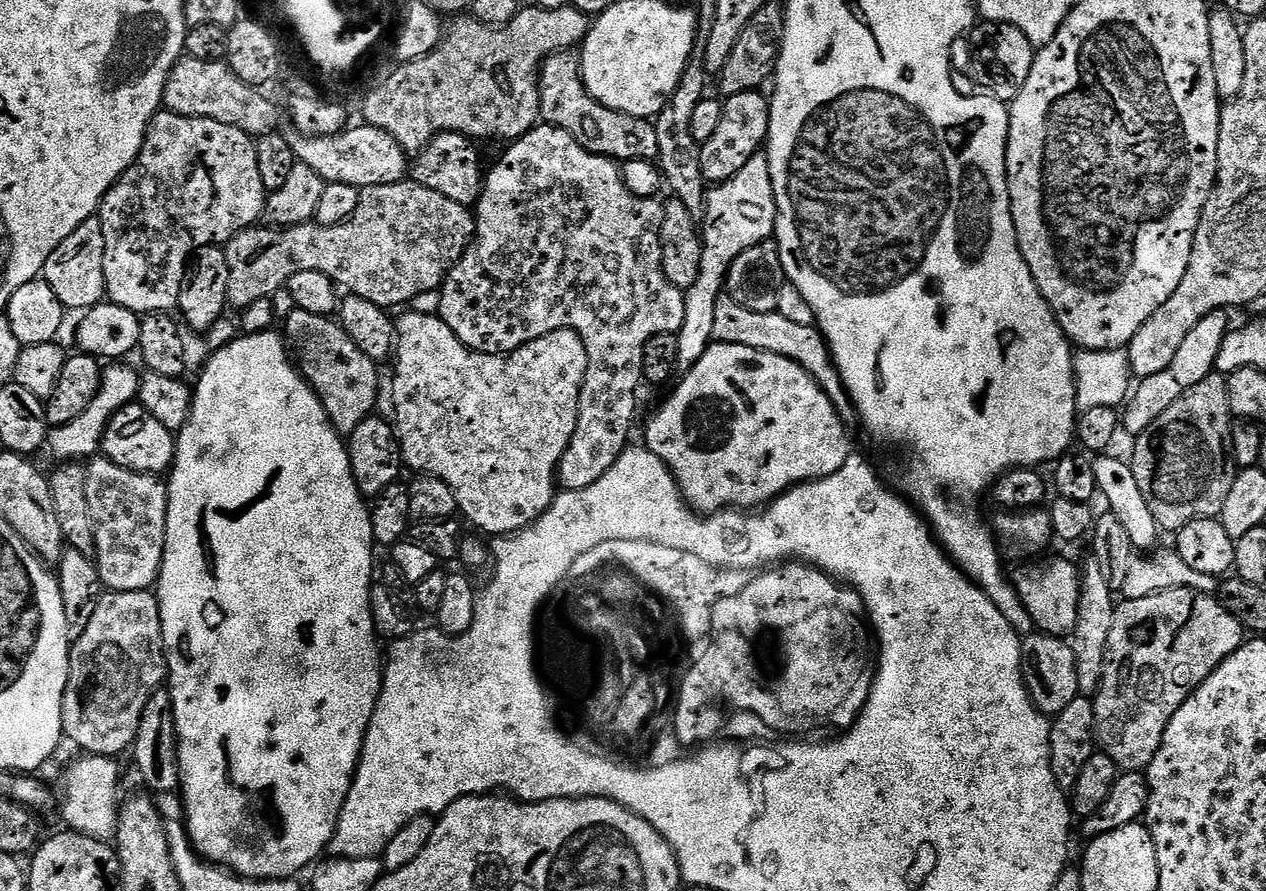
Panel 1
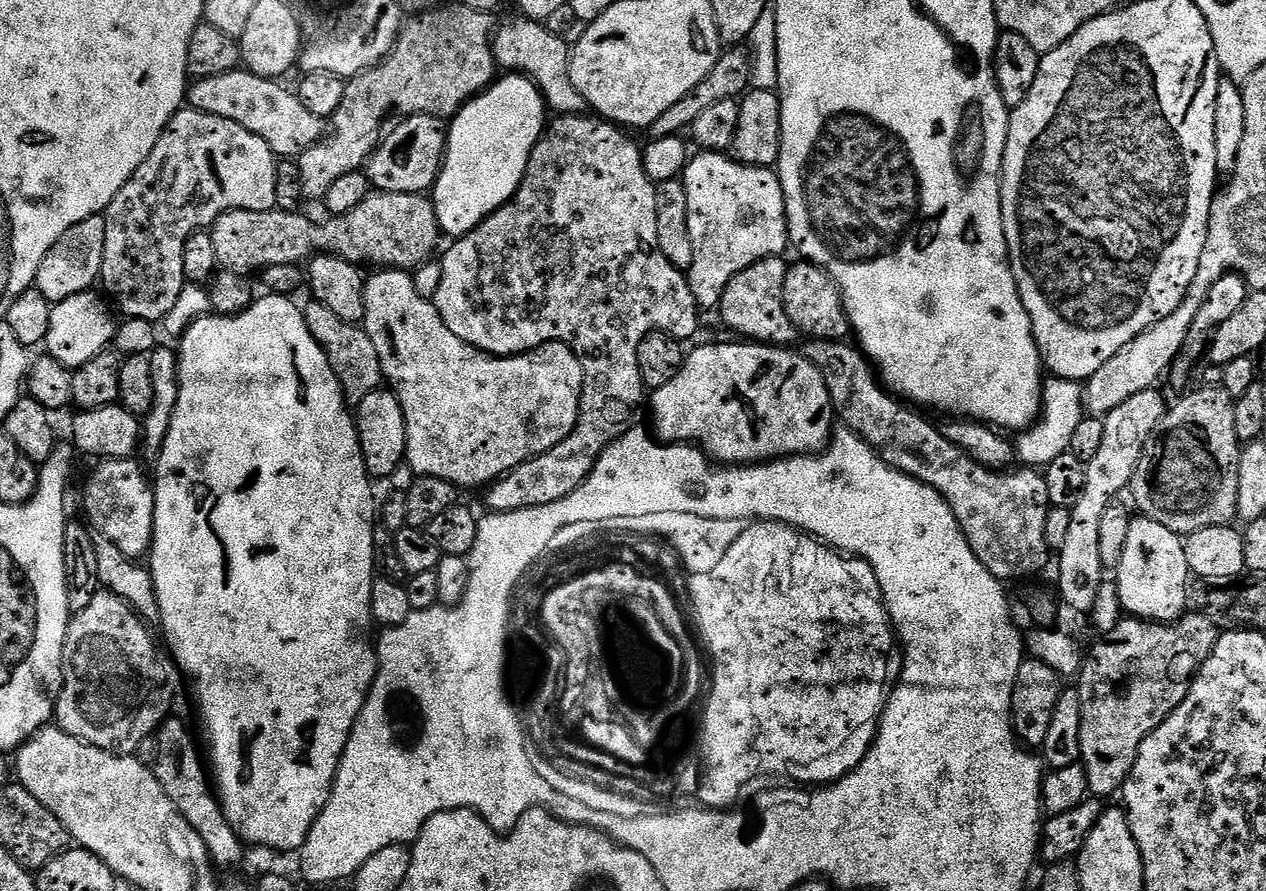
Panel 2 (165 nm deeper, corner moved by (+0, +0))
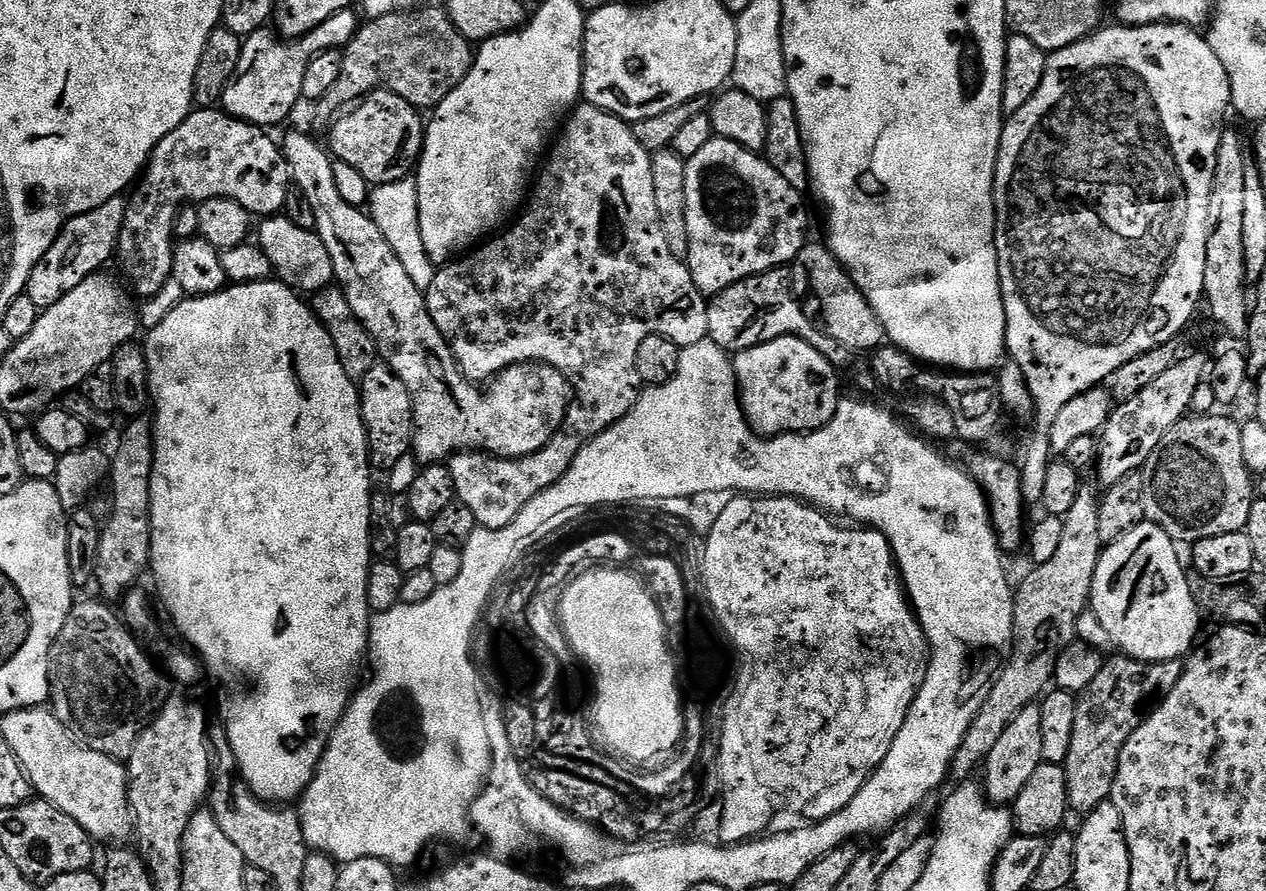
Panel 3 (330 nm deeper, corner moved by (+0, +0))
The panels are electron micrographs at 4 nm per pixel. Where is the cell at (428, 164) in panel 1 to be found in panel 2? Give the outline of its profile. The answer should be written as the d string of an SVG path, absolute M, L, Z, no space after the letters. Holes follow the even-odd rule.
M406 116L396 129L389 131L372 152L366 165L369 185L378 192L394 194L428 194L436 186L440 168L444 165L444 152L448 148L448 124L438 116Z

